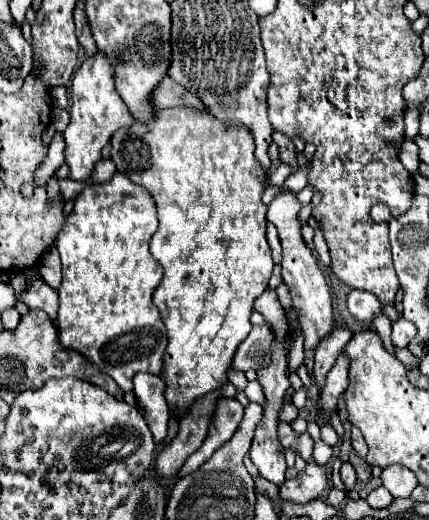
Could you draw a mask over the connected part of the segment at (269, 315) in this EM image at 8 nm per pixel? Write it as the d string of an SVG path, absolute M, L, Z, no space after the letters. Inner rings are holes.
M267 289L263 295L259 295L255 299L255 311L259 311L265 317L265 321L271 327L275 327L279 333L285 333L285 329L287 329L287 321L283 319L285 309L277 301L277 295L273 289Z

